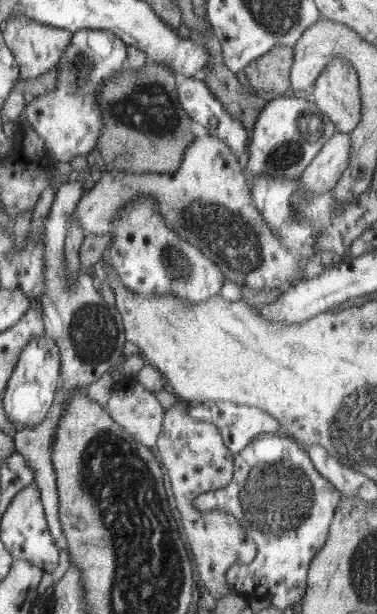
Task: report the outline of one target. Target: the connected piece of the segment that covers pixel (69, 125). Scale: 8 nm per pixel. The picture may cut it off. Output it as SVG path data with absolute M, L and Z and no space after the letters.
M79 31L72 35L71 43L66 48L64 56L55 67L58 72L56 89L49 94L33 96L28 99L25 109L23 109L18 124L31 125L36 133L44 140L44 143L53 152L54 158L58 159L63 165L77 155L88 155L91 150L98 150L98 140L102 129L102 114L96 98L100 86L116 72L125 67L128 58L127 44L115 33L109 31L85 32Z

